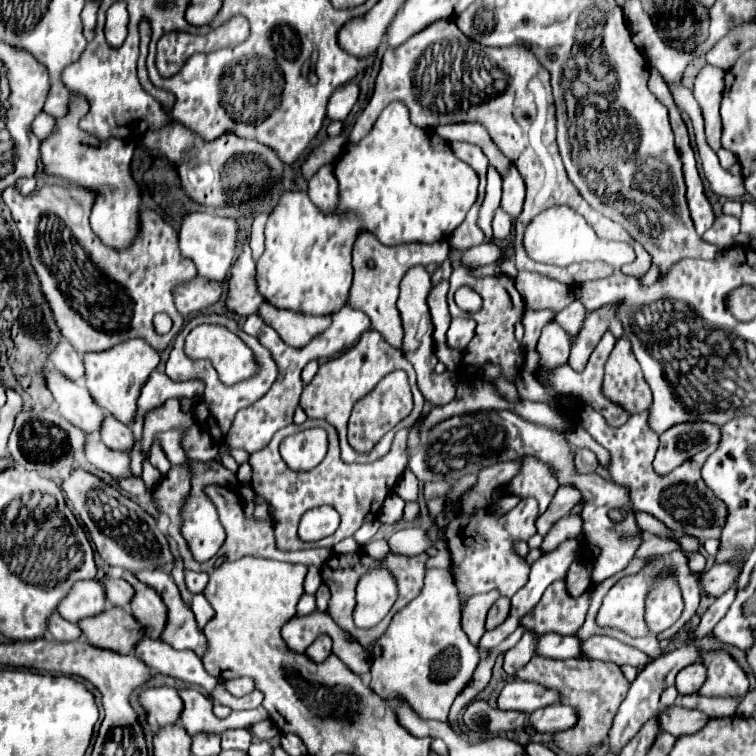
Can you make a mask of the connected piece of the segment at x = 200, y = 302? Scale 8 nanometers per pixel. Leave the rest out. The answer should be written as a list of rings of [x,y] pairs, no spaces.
[[[197,276],[189,280],[189,284],[183,284],[181,288],[177,288],[175,304],[183,316],[189,316],[219,302],[221,294],[223,294],[223,288],[219,282]]]

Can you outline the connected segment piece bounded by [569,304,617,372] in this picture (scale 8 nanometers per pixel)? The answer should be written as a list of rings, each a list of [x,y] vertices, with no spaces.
[[[607,304],[601,306],[593,312],[587,314],[581,330],[577,332],[573,346],[571,346],[571,358],[569,364],[575,372],[581,372],[591,356],[591,352],[595,350],[595,346],[599,344],[601,336],[609,330],[609,322],[611,318],[617,318],[617,304]]]

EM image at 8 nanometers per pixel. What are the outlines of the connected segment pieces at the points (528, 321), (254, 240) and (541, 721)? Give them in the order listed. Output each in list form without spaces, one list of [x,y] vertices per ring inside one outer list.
[[[525,308],[525,316],[523,316],[523,328],[525,328],[525,336],[523,336],[523,346],[525,350],[533,350],[537,346],[537,338],[543,330],[545,324],[549,324],[555,318],[553,310],[531,310]]]
[[[261,214],[255,218],[253,226],[251,226],[251,240],[249,240],[249,246],[253,250],[253,260],[257,262],[265,250],[265,236],[263,236],[263,228],[265,228],[265,222],[267,222],[267,214]]]
[[[551,704],[551,706],[539,708],[527,718],[527,724],[531,728],[535,728],[537,732],[547,732],[547,734],[571,728],[575,722],[577,722],[577,714],[573,712],[573,708],[563,704]]]

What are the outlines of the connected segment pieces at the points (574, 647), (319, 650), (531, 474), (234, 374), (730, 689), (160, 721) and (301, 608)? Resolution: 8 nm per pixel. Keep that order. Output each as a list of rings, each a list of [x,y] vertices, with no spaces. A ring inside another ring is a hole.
[[[543,634],[539,636],[537,652],[549,658],[583,658],[583,648],[581,640],[577,636],[557,636],[557,634]]]
[[[319,636],[307,650],[305,654],[313,660],[313,662],[323,662],[329,654],[331,654],[331,638],[329,636]]]
[[[531,456],[521,458],[519,464],[521,470],[511,480],[511,494],[519,498],[537,498],[539,512],[545,512],[559,488],[553,470]]]
[[[201,324],[197,328],[193,328],[185,340],[185,354],[191,358],[191,360],[199,360],[199,358],[207,358],[211,360],[213,368],[217,370],[221,382],[225,386],[231,386],[231,384],[239,384],[243,380],[247,380],[252,377],[258,370],[258,365],[255,361],[252,350],[231,330],[227,330],[225,326],[219,326],[219,324]]]
[[[727,650],[705,652],[707,680],[699,688],[701,696],[745,696],[749,690],[749,676]]]
[[[169,686],[147,688],[143,690],[139,700],[147,708],[147,722],[151,726],[177,724],[183,710],[183,700],[179,698],[177,690]]]
[[[303,594],[299,604],[297,604],[297,614],[309,614],[315,610],[315,596],[311,594]]]

